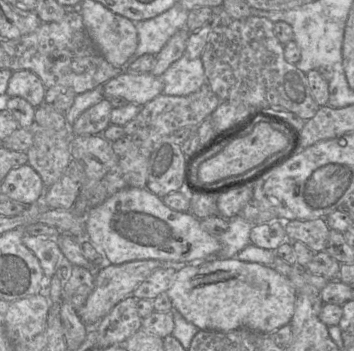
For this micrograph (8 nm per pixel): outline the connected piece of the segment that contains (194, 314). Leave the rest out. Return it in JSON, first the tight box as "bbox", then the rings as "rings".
{"bbox":[166,258,297,333],"rings":[[[207,258],[204,261],[187,263],[178,270],[174,284],[166,293],[172,301],[173,310],[178,311],[188,322],[200,330],[222,332],[241,328],[261,333],[276,331],[290,324],[297,298],[297,291],[289,279],[271,266],[236,258]]]}

